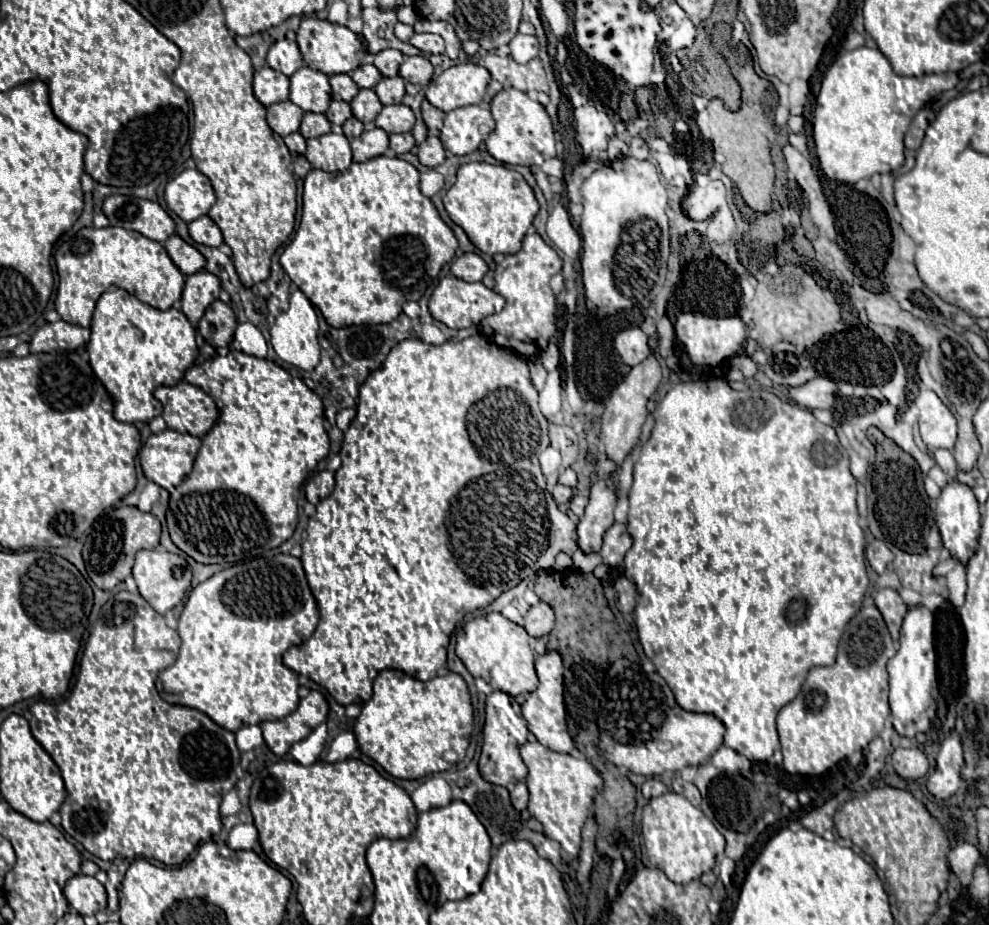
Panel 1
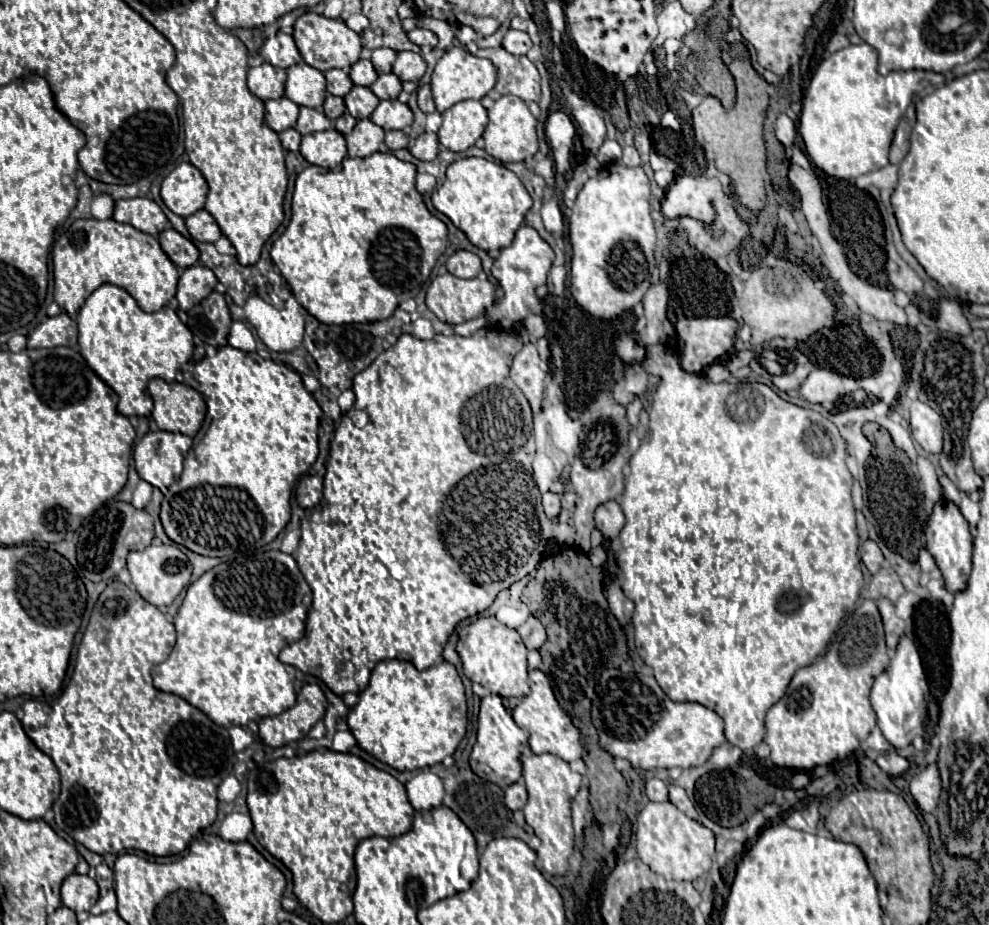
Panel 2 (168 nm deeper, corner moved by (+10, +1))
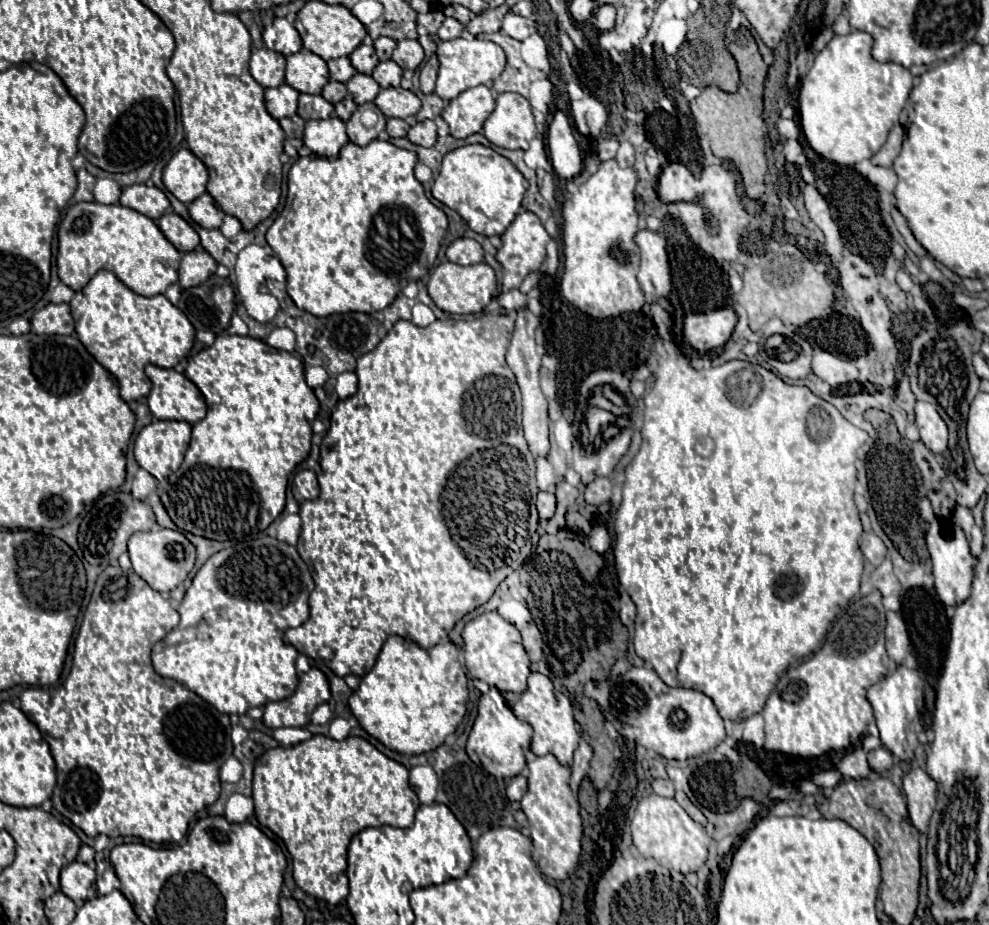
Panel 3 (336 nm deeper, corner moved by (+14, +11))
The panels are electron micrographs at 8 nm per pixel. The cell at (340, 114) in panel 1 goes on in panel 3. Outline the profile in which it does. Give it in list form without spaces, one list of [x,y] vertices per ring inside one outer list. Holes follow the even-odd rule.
[[[328,82],[328,84],[324,86],[324,90],[322,90],[322,96],[324,96],[328,102],[332,102],[332,104],[344,100],[346,94],[348,94],[348,90],[346,90],[346,86],[344,86],[342,82]]]

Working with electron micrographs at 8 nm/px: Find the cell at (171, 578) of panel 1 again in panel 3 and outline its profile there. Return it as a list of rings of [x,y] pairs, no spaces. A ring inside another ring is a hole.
[[[168,528],[156,532],[134,532],[128,540],[128,552],[134,572],[160,594],[168,594],[176,586],[180,586],[194,568],[194,560],[196,560],[196,550],[192,542],[182,532]]]

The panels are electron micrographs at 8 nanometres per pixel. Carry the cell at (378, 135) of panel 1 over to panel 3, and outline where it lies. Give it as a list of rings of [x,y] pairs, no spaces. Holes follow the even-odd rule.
[[[368,102],[368,104],[358,106],[358,110],[352,114],[352,118],[348,120],[346,126],[348,126],[348,138],[358,146],[366,146],[372,140],[376,140],[378,134],[386,128],[386,116],[380,112],[380,108],[374,102]],[[364,110],[372,110],[376,114],[376,124],[374,126],[364,126],[362,124],[362,112]]]

